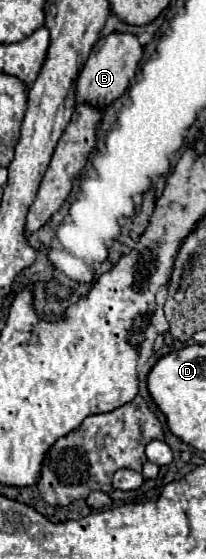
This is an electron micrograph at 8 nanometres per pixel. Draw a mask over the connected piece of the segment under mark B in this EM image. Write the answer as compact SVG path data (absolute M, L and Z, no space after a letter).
M112 32L108 36L102 36L92 52L88 62L82 68L82 74L78 78L78 86L76 86L76 102L90 102L90 104L100 104L100 106L108 106L112 104L116 98L120 98L124 94L124 90L128 88L130 80L134 78L136 66L142 58L142 44L138 42L138 36L134 34L122 34L122 32Z

